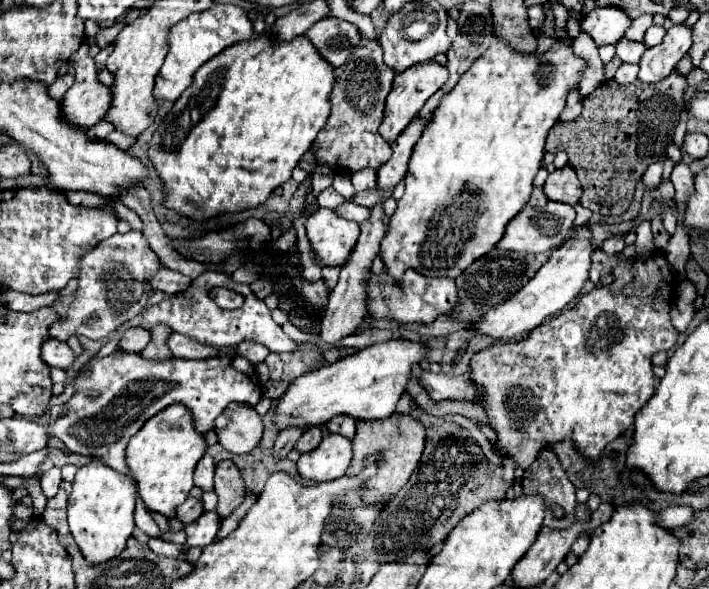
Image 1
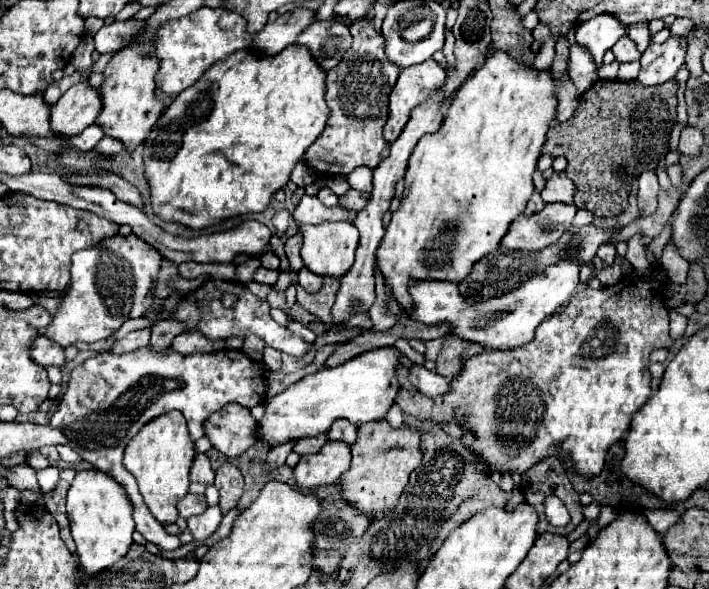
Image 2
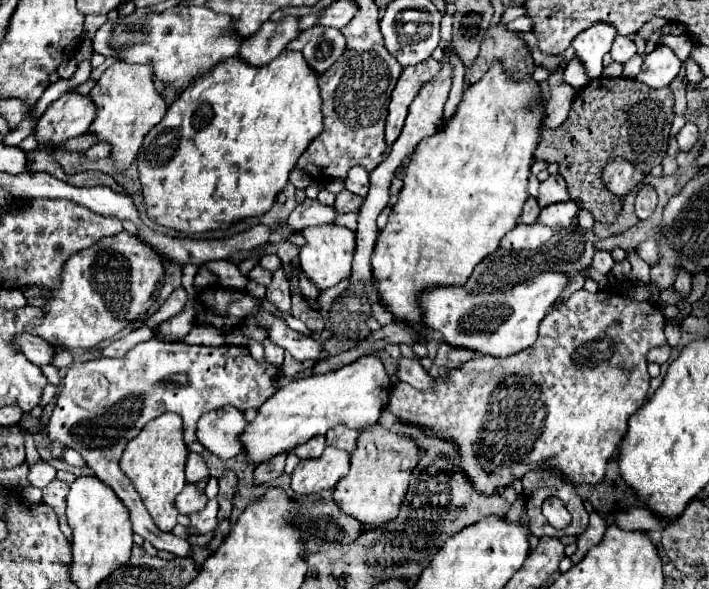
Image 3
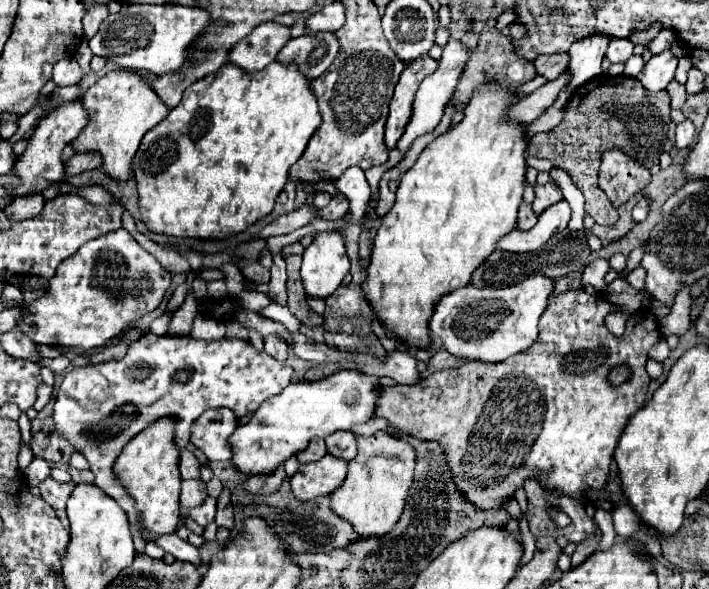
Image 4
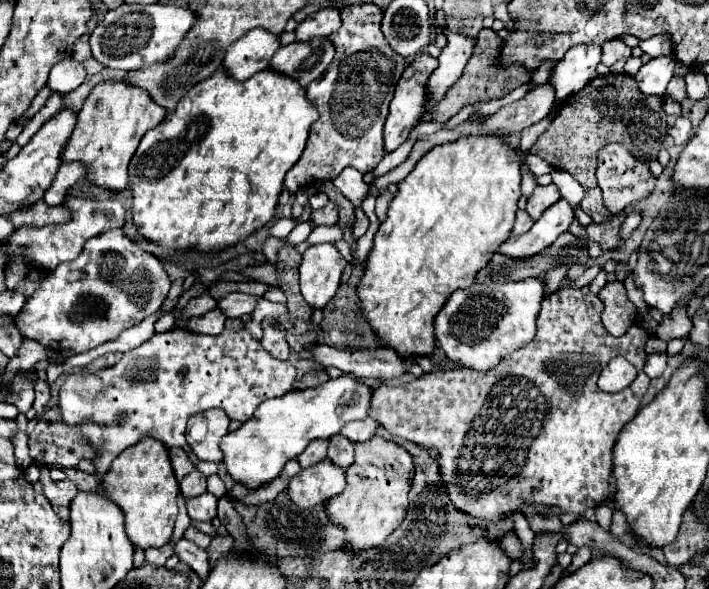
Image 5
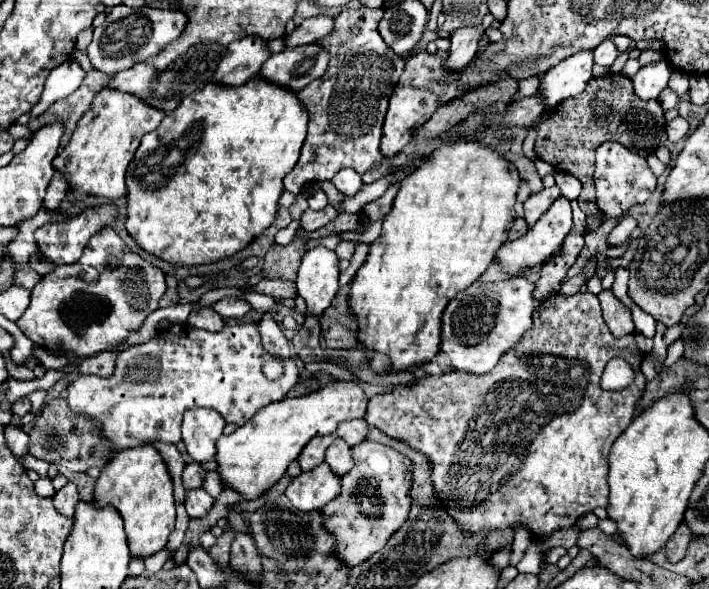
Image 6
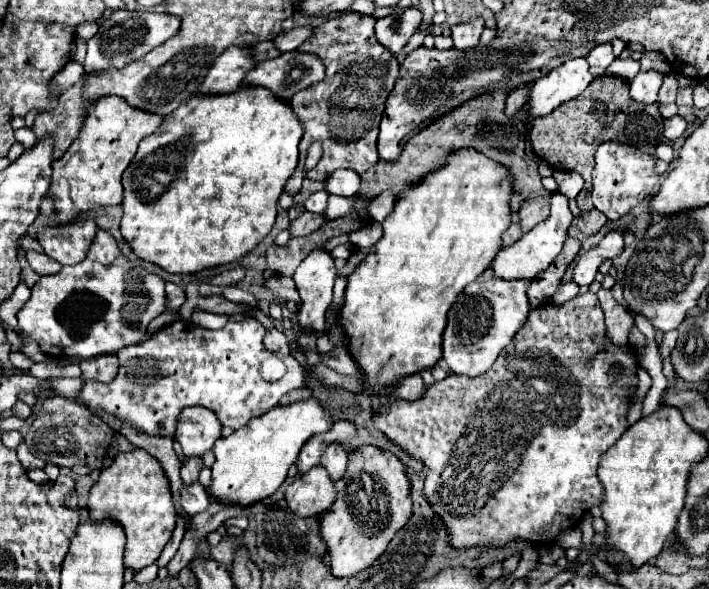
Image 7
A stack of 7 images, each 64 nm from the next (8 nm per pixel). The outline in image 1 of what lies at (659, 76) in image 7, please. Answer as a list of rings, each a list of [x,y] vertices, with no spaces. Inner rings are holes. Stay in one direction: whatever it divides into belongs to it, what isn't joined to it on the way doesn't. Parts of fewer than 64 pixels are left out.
[[[684,22],[672,24],[662,44],[648,48],[648,52],[644,52],[638,64],[640,66],[638,78],[646,84],[660,82],[676,68],[678,60],[690,50],[690,46],[692,46],[692,28],[686,26]]]

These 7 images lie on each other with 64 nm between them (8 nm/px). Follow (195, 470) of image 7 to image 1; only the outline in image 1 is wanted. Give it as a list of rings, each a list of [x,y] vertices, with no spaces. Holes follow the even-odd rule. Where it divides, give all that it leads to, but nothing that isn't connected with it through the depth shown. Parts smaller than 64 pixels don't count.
[[[188,498],[184,504],[176,508],[176,518],[182,522],[182,526],[192,524],[202,514],[202,502],[196,498]]]

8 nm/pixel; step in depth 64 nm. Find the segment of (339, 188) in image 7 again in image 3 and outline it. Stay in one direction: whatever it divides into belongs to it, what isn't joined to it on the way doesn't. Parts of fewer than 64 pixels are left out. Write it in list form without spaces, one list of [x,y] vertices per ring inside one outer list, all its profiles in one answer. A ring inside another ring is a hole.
[[[354,166],[354,168],[348,172],[348,176],[344,178],[344,184],[346,184],[346,188],[348,188],[350,192],[366,198],[368,188],[370,188],[370,184],[368,184],[368,172],[366,172],[364,168],[360,168],[360,166]],[[358,212],[341,214],[336,218],[332,224],[338,224],[339,226],[347,227],[350,230],[356,230],[357,228]],[[276,270],[274,272],[274,278],[272,278],[272,284],[268,286],[268,294],[266,294],[266,300],[272,302],[280,312],[286,312],[286,314],[292,314],[290,312],[290,284],[284,276],[284,270]]]

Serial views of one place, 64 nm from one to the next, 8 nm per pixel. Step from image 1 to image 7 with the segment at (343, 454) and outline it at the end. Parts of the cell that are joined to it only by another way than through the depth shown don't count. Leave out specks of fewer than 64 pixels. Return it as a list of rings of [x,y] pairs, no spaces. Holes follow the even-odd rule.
[[[316,466],[310,472],[296,478],[286,488],[286,494],[284,494],[288,508],[304,518],[316,516],[328,510],[332,506],[334,496],[336,496],[336,486],[324,466]]]

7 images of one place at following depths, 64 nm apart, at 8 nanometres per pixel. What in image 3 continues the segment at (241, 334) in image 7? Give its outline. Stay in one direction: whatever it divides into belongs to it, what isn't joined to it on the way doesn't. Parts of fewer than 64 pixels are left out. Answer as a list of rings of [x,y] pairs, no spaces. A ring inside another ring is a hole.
[[[152,338],[152,340],[148,340],[148,342],[142,342],[142,344],[134,346],[134,348],[132,348],[126,356],[122,356],[122,358],[94,358],[94,360],[78,362],[78,364],[70,366],[68,372],[66,372],[66,378],[64,378],[64,382],[62,382],[56,408],[54,408],[54,412],[52,412],[52,416],[50,416],[50,424],[46,426],[46,432],[44,432],[40,438],[44,438],[48,444],[68,446],[68,448],[74,448],[76,452],[80,452],[82,458],[86,460],[86,464],[94,470],[94,474],[96,474],[102,482],[106,482],[106,484],[118,494],[120,500],[124,500],[126,508],[130,510],[130,518],[132,518],[134,532],[140,534],[146,542],[150,542],[154,548],[166,550],[166,552],[174,552],[176,556],[182,556],[182,558],[184,558],[184,556],[190,556],[190,546],[188,546],[188,542],[186,542],[184,538],[178,538],[178,536],[170,534],[170,532],[160,532],[160,530],[152,524],[152,520],[150,520],[150,516],[148,516],[148,510],[144,508],[144,502],[140,502],[140,494],[136,492],[136,488],[132,488],[132,480],[128,480],[128,476],[124,476],[124,472],[122,472],[122,468],[120,468],[120,464],[118,464],[118,462],[120,462],[120,456],[122,456],[122,452],[124,452],[124,446],[126,446],[150,420],[154,420],[156,416],[160,416],[160,414],[164,414],[164,412],[176,412],[176,414],[182,416],[182,420],[184,420],[184,440],[186,440],[186,444],[192,444],[192,442],[196,440],[196,422],[200,420],[200,416],[204,416],[204,414],[208,414],[208,412],[212,412],[212,410],[218,410],[218,408],[222,408],[222,406],[226,406],[226,404],[236,406],[236,408],[240,408],[240,410],[260,408],[260,406],[276,392],[276,376],[280,376],[280,374],[282,374],[282,368],[276,368],[276,366],[272,366],[272,364],[268,364],[268,362],[256,362],[256,360],[248,354],[248,348],[240,348],[240,346],[222,346],[222,348],[186,346],[186,344],[180,344],[180,342],[162,342],[162,340]]]

